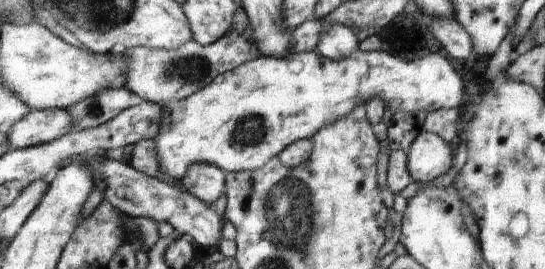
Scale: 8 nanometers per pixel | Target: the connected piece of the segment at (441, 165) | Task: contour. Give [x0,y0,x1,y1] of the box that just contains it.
[407,131,452,182]

